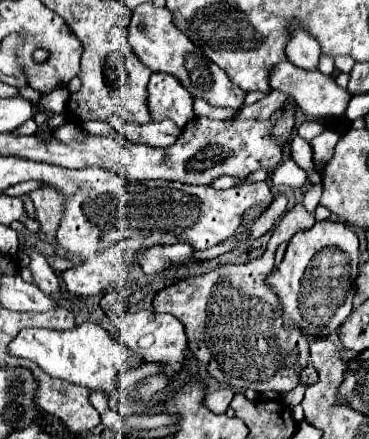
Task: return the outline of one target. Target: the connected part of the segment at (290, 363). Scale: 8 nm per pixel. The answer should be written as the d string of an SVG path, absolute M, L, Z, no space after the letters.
M299 203L281 217L275 233L269 239L267 251L259 259L253 259L243 265L219 265L213 271L179 281L155 295L153 311L169 313L185 325L191 353L195 355L195 359L199 363L203 363L207 367L209 375L213 379L217 379L221 385L241 389L241 391L253 389L257 393L267 393L267 391L289 393L299 385L299 369L303 369L303 365L307 365L309 343L307 343L307 337L303 337L301 333L291 333L283 327L283 317L279 313L277 297L275 297L275 293L271 293L271 289L267 289L265 277L275 267L273 259L275 259L277 247L283 241L289 241L297 231L313 227L313 225L315 225L313 213L305 211L305 207Z

